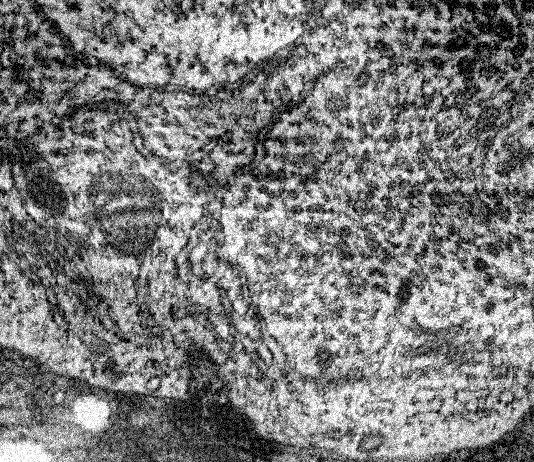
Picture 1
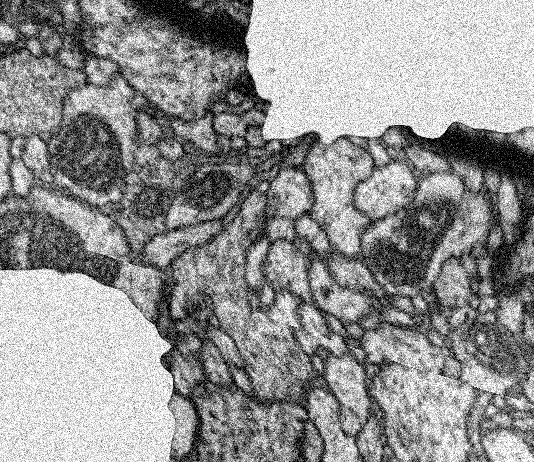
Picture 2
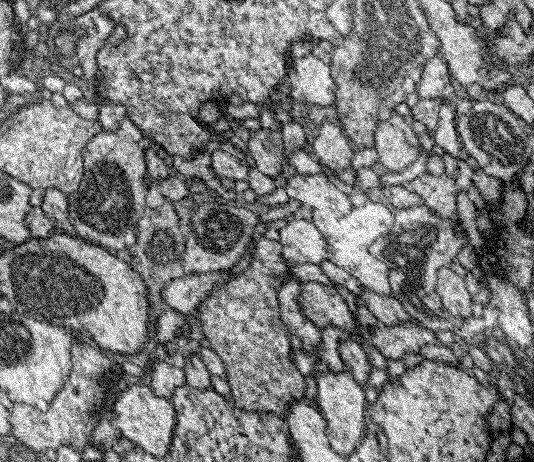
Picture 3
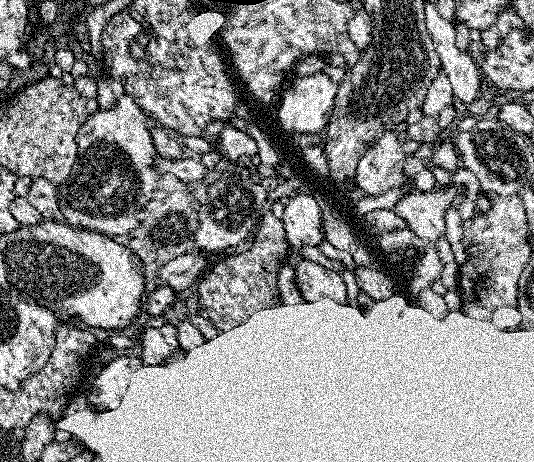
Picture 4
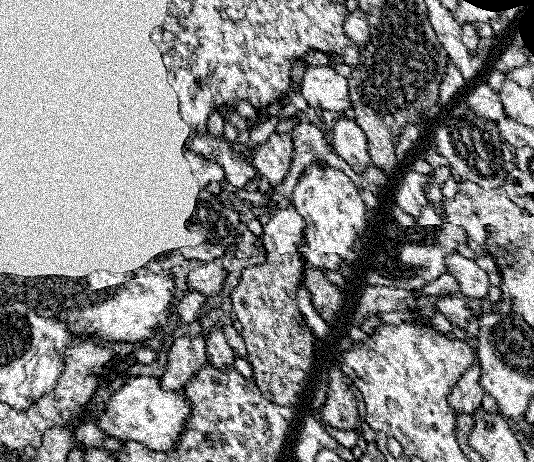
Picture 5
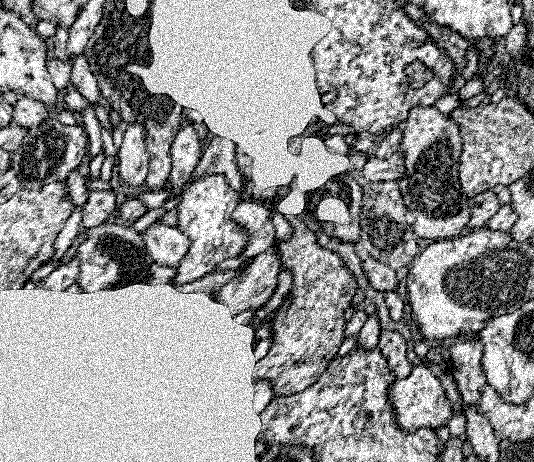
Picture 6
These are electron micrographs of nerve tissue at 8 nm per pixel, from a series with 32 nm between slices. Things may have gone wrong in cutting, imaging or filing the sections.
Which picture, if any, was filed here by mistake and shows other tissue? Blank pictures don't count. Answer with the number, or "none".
1

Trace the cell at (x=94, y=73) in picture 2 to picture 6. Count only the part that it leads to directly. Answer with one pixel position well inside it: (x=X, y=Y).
(x=449, y=102)

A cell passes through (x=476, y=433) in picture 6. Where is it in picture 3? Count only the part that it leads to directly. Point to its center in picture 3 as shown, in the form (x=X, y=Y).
(x=68, y=460)

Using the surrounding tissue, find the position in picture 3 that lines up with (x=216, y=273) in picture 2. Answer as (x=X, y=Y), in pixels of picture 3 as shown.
(x=250, y=316)

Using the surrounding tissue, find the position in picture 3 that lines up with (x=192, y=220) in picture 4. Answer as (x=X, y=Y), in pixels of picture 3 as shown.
(x=177, y=241)

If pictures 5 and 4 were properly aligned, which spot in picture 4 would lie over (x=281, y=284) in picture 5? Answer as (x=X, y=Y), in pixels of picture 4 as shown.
(x=259, y=267)

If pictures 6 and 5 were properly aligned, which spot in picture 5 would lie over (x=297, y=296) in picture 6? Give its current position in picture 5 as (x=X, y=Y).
(x=290, y=314)

